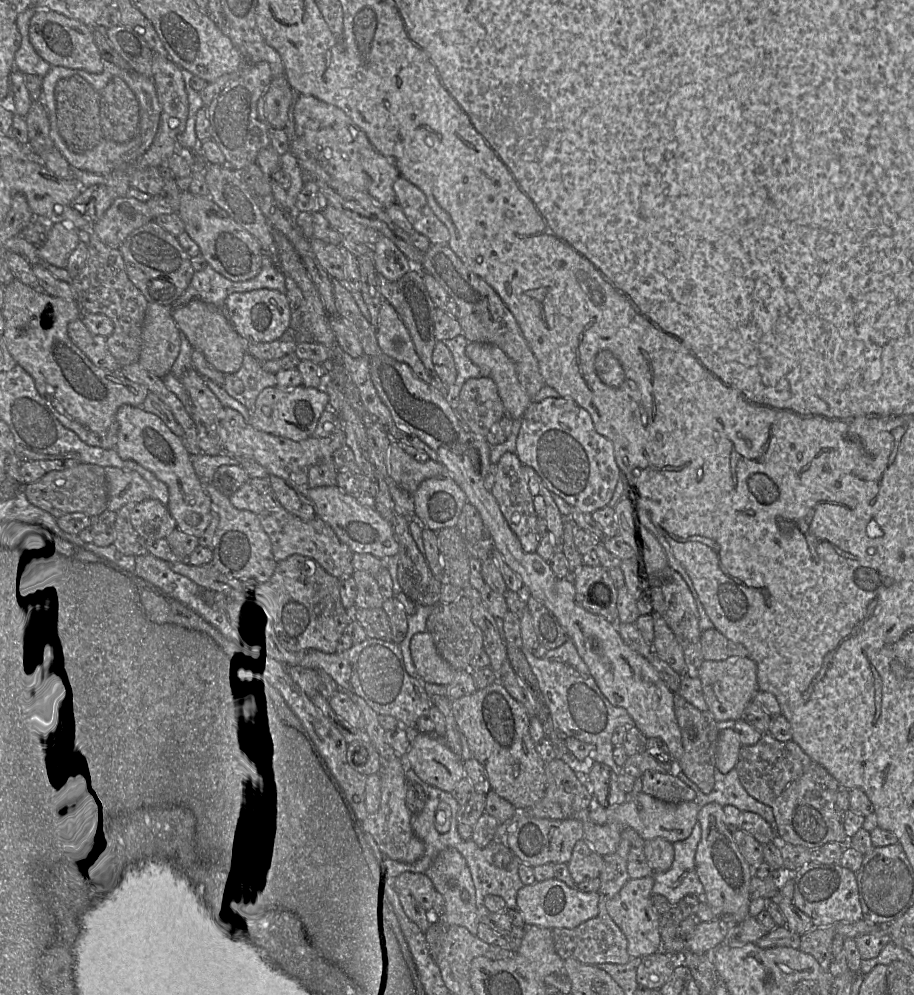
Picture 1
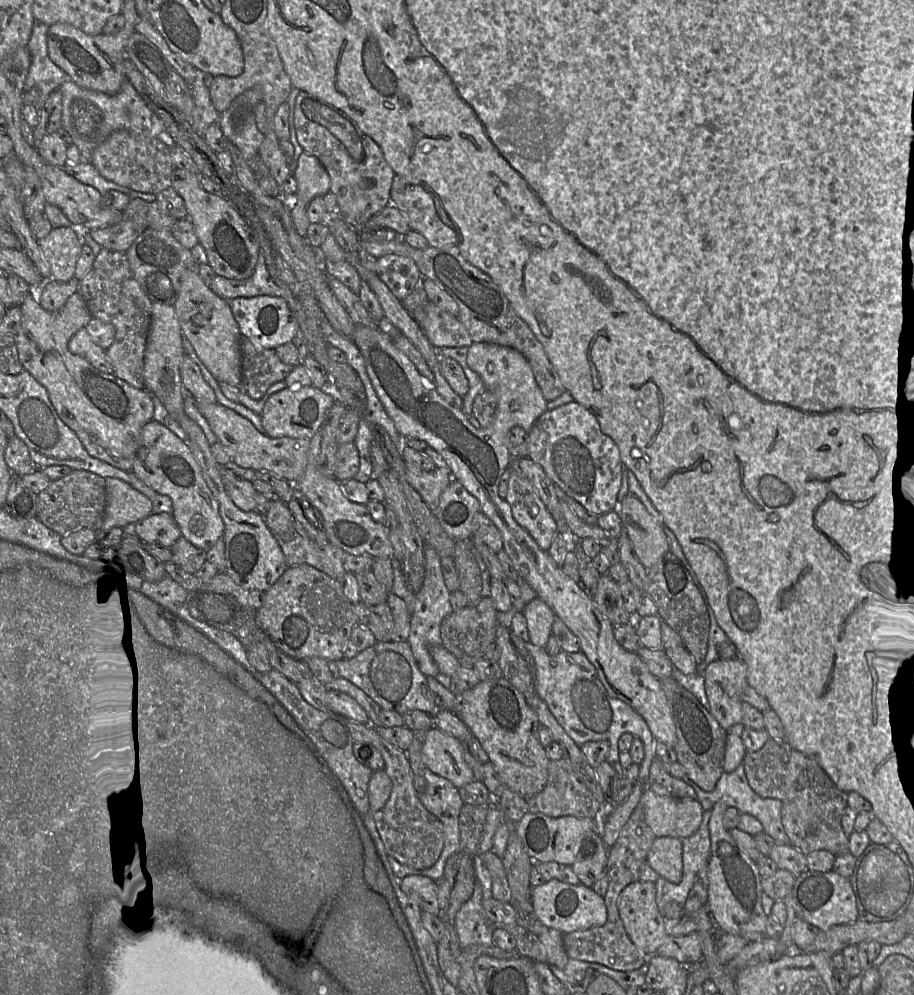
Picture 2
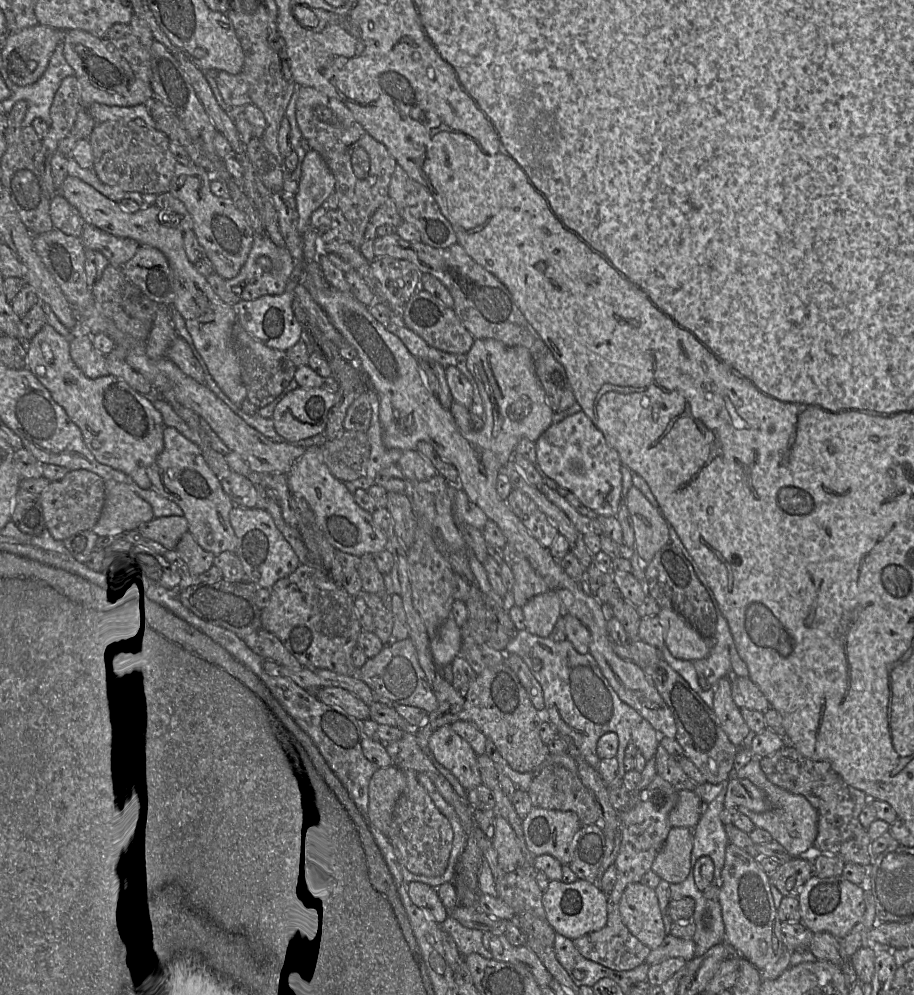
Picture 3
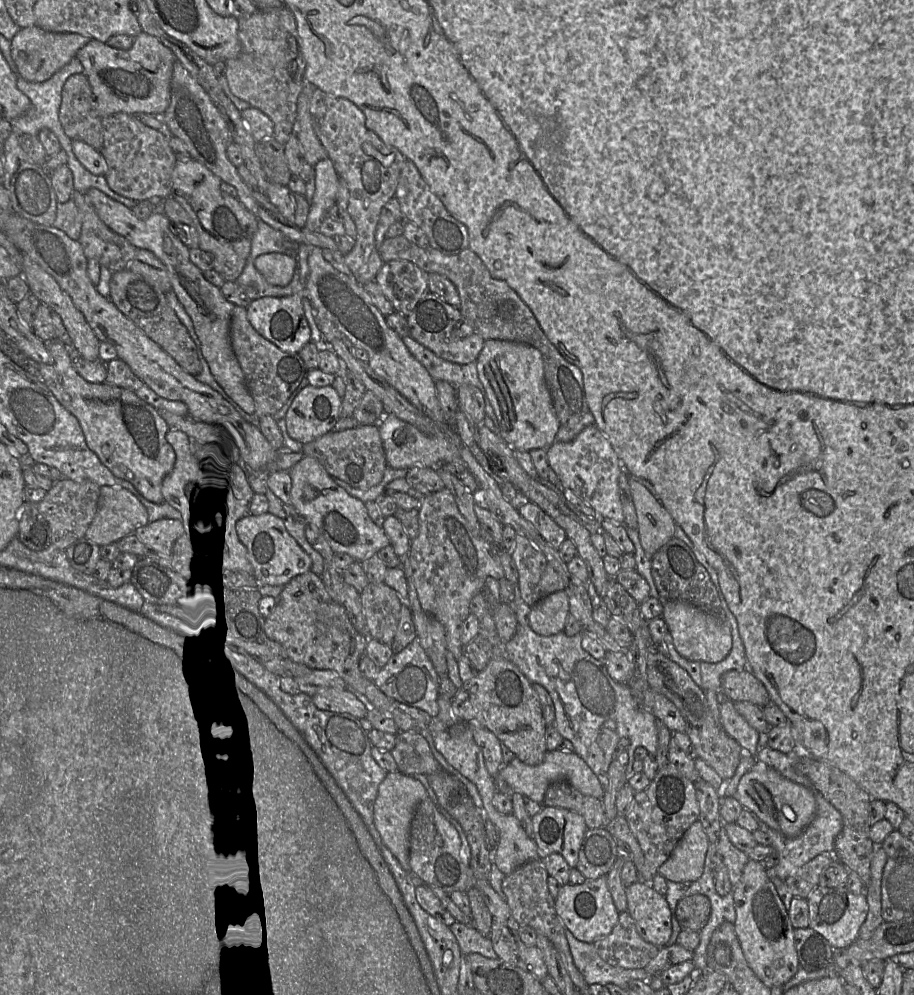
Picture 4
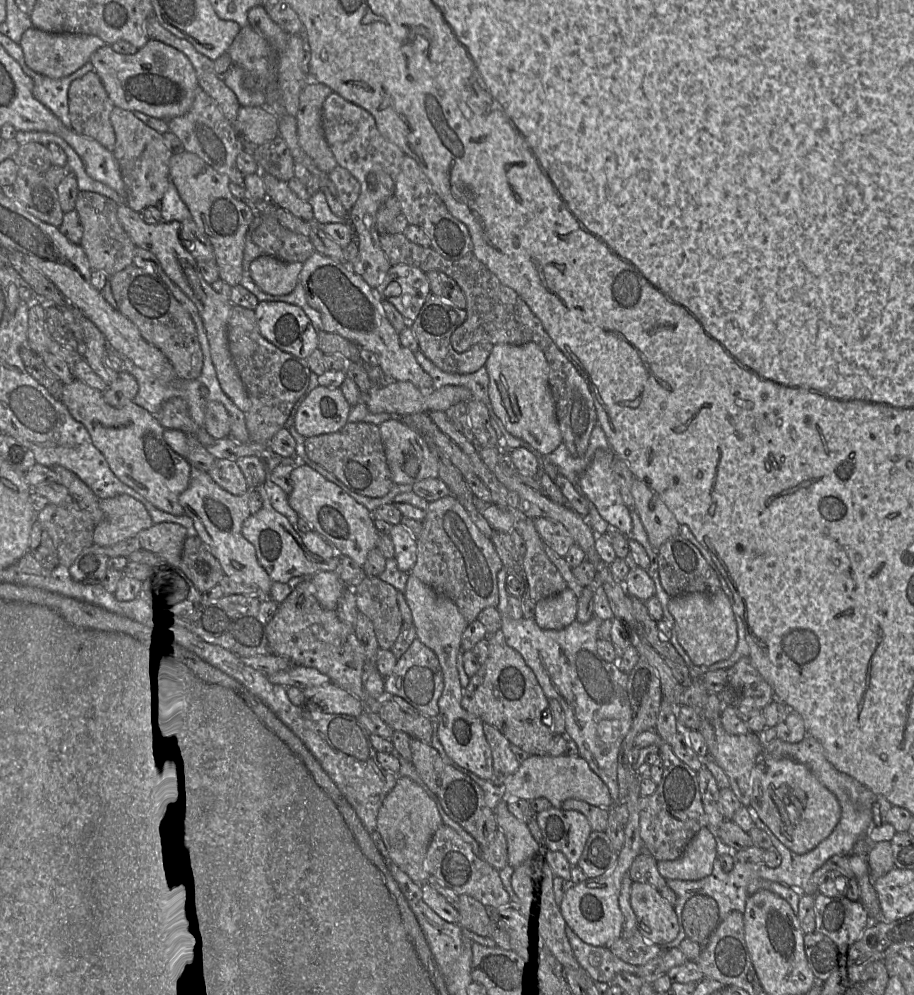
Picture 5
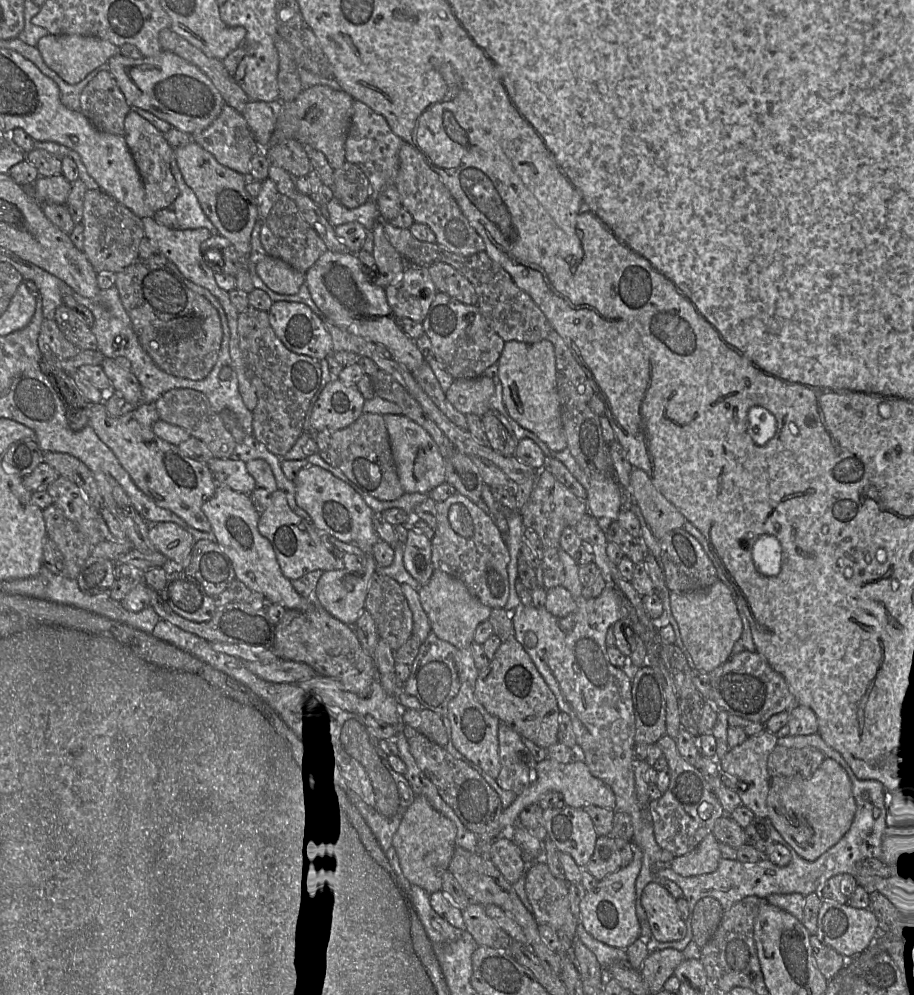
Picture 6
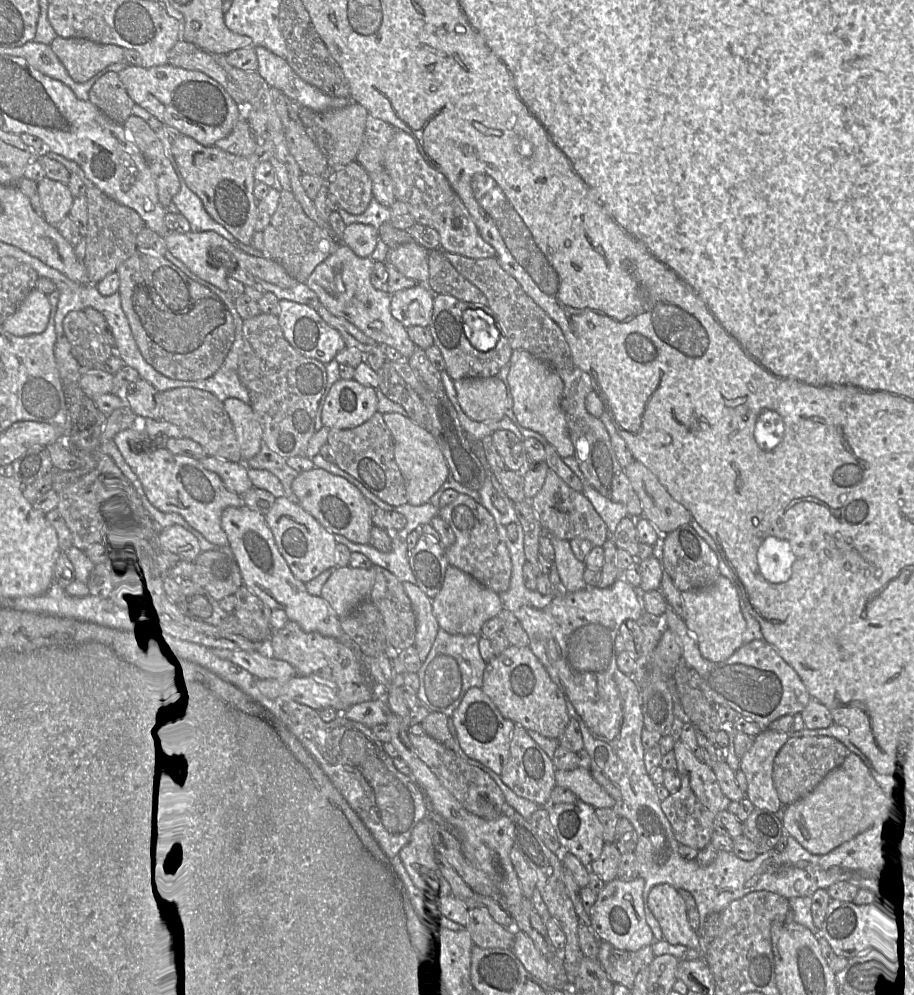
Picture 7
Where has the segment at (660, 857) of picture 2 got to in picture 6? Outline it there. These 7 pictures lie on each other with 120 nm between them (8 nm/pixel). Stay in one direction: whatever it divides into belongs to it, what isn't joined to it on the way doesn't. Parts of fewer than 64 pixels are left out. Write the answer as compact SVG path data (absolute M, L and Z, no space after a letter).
M711 832L691 852L675 857L670 868L684 877L712 873L717 869L721 857L719 842Z

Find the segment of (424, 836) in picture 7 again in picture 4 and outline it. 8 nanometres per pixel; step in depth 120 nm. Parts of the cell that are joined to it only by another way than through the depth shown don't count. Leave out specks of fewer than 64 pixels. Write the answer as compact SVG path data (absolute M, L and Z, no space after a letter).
M400 771L388 772L378 787L374 802L374 825L383 843L399 861L401 866L410 872L409 848L411 822L417 805L429 797L425 787L412 775Z

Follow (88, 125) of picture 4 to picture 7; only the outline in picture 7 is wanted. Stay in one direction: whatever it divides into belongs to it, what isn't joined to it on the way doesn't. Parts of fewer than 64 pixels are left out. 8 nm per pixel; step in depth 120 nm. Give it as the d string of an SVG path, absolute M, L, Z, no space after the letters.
M106 72L89 90L88 100L111 121L123 125L135 105L129 97L118 73Z

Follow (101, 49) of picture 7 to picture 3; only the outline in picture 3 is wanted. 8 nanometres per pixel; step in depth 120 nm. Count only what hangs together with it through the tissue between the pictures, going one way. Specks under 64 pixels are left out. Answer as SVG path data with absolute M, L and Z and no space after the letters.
M40 24L16 33L7 33L3 37L2 60L9 79L18 86L27 86L37 82L45 73L56 47L63 43L65 35L66 30Z

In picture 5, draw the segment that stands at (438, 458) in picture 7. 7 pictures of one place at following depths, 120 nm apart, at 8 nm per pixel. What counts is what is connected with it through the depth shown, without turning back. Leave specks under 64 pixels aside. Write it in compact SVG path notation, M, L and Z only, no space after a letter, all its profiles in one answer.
M396 419L387 420L379 427L394 484L413 485L424 479L438 478L439 461L420 434Z

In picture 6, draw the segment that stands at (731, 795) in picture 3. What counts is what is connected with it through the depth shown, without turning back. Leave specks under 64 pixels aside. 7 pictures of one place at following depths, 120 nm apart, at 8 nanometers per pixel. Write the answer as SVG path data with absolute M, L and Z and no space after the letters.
M826 758L809 778L772 777L766 803L774 828L808 861L818 859L847 833L856 812L851 780L845 769L830 758Z

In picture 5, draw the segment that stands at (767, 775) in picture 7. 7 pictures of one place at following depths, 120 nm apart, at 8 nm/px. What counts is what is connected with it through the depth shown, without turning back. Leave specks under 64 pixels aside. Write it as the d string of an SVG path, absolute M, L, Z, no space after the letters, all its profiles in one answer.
M721 716L711 720L716 734L715 755L712 759L720 766L730 781L730 789L741 802L742 806L749 808L751 803L750 775L753 767L761 759L763 746L759 733L749 732L747 735L731 735L727 733L721 722Z

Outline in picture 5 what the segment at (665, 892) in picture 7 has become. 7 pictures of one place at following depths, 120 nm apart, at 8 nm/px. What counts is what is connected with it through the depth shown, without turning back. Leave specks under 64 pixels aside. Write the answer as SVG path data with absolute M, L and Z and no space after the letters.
M633 881L630 904L639 933L648 942L663 946L677 937L679 926L674 906L654 886Z

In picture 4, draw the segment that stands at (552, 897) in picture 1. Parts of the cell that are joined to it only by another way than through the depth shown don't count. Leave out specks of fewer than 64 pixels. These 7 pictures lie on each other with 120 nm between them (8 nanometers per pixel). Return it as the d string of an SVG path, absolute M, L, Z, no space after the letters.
M606 875L594 880L585 880L582 884L567 883L562 885L555 898L555 908L564 927L576 939L587 943L594 943L607 936L619 918L619 912L607 886Z

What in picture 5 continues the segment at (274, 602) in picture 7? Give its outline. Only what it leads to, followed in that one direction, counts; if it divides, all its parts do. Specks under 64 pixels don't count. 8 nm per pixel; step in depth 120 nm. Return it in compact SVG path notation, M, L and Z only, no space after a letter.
M192 468L187 489L179 496L179 504L184 515L192 519L199 538L219 561L225 576L241 584L257 587L258 597L267 598L272 587L272 580L259 564L254 546L242 535L242 525L251 515L249 510L249 490L235 496L217 485L208 473Z

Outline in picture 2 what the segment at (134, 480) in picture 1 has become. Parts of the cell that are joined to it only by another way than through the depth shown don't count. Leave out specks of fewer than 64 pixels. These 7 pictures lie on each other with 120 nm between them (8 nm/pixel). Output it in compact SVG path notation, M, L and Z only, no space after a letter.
M105 478L107 505L101 529L131 528L152 514L152 502L140 491L118 478Z

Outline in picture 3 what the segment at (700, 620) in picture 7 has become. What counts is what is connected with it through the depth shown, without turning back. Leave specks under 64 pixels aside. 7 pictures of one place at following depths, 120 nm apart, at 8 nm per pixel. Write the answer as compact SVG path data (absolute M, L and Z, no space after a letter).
M660 608L657 615L664 629L665 645L672 656L684 660L706 658L712 647L712 639L706 639L679 613Z

